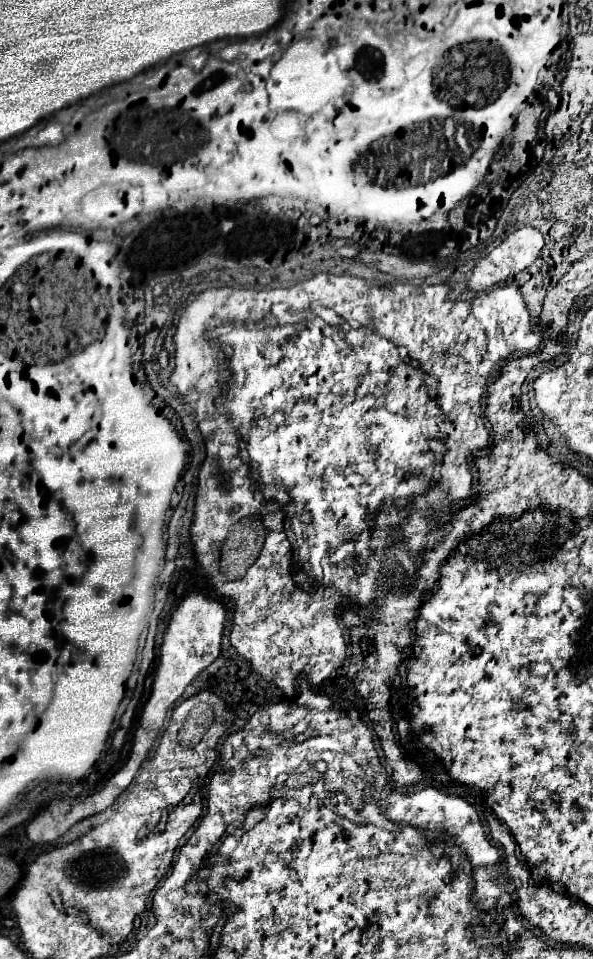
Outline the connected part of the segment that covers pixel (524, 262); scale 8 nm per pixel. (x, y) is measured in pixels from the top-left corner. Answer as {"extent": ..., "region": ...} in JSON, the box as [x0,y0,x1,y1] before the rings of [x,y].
{"extent":[467,224,543,290],"region":[[[529,224],[521,226],[515,232],[509,232],[503,242],[475,266],[467,282],[469,290],[489,290],[507,276],[515,276],[517,272],[529,268],[539,256],[543,244],[543,234]]]}

